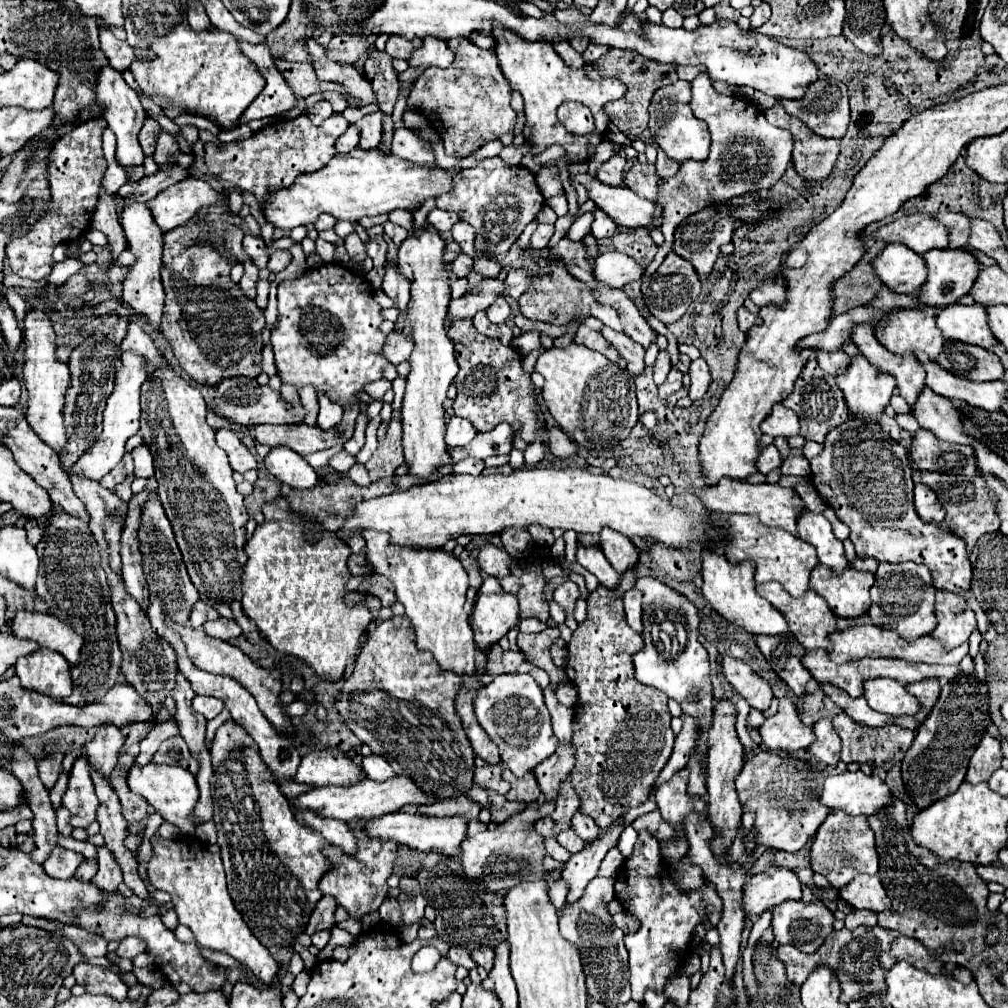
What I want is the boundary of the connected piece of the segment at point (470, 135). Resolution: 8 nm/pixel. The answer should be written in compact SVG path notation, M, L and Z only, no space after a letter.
M454 37L448 41L456 59L450 67L429 67L416 80L408 105L420 109L430 119L430 125L442 137L446 155L468 157L476 153L484 143L498 139L516 125L516 111L510 107L510 85L498 65L492 49L480 49L466 37Z

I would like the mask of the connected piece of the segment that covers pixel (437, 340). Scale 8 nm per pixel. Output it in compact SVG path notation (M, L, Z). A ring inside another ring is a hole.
M432 225L424 229L414 227L414 235L410 235L398 251L398 269L410 281L410 303L406 311L406 327L404 335L412 339L414 349L408 357L410 373L406 377L406 393L402 401L402 423L404 423L404 455L410 467L410 475L420 479L428 479L438 465L442 463L442 455L446 453L444 433L446 433L446 413L442 403L446 399L446 391L458 373L458 363L454 359L454 343L446 335L444 319L450 303L450 283L444 261L446 243L438 235Z

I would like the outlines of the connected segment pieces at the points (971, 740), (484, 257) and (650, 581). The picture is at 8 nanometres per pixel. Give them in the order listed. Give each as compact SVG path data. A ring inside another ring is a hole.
M960 671L958 677L942 687L938 703L918 727L912 747L906 751L902 761L902 779L918 809L930 807L934 801L954 793L960 787L966 777L968 759L972 757L990 723L988 685L976 675L966 675Z
M496 157L496 161L490 159L484 163L478 163L472 169L458 171L454 175L452 183L454 183L454 189L450 193L440 195L436 199L436 207L458 213L462 221L470 223L476 229L474 245L478 249L478 257L474 259L474 271L490 273L490 277L494 277L496 273L500 273L500 265L496 261L492 261L488 257L488 253L492 253L492 255L508 253L508 249L516 243L516 239L520 237L524 227L536 219L538 211L544 205L542 193L534 179L534 173L522 165L506 165L500 157ZM498 195L516 197L516 201L512 201L512 209L500 209L500 205L496 205Z
M640 577L636 589L644 593L642 599L642 623L644 623L644 649L634 653L636 679L644 685L664 691L670 699L676 699L684 715L692 715L700 733L706 735L712 725L714 695L710 683L710 663L704 645L698 641L700 617L694 603L682 593L670 589L654 577Z

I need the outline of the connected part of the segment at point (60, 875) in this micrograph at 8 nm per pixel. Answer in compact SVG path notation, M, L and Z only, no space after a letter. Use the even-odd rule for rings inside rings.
M56 847L42 867L54 879L70 879L82 861L84 861L82 855L68 851L64 847Z

